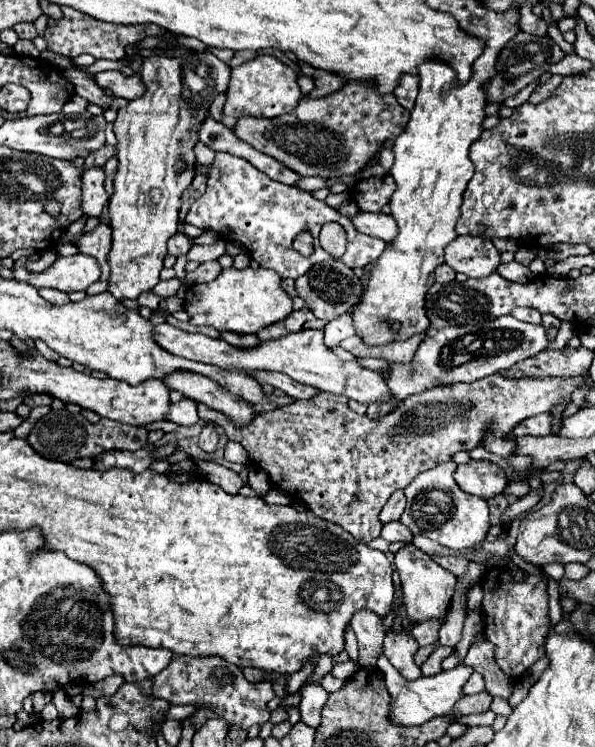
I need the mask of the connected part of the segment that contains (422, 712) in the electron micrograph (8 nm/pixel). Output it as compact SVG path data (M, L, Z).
M384 654L378 658L377 668L384 672L386 690L392 696L390 720L392 720L392 724L400 724L400 726L420 726L426 720L432 720L434 716L442 716L446 712L450 712L454 708L454 704L462 698L462 684L474 672L472 667L458 664L456 668L452 668L448 672L440 672L436 676L428 676L428 678L420 676L418 680L406 680L396 672L396 668L386 660Z

